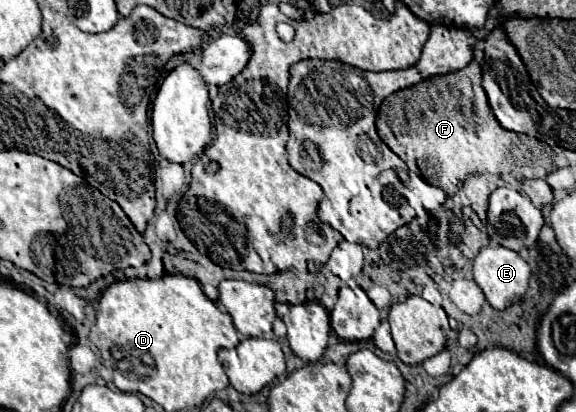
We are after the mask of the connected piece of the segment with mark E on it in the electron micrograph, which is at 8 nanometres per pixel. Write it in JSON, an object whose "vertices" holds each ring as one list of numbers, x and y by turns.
{"vertices":[[502,245,482,247,480,253,474,259,474,281,478,283,478,287,482,289,486,301,494,309,504,309,504,307,512,305,512,303,520,301,520,297,528,289,528,279,530,279,528,263,516,251,506,249]]}

